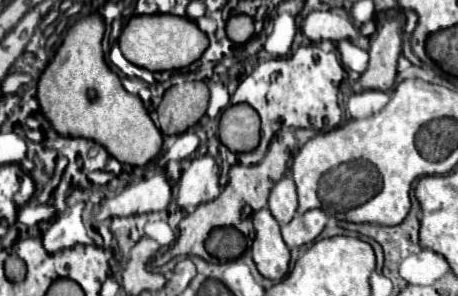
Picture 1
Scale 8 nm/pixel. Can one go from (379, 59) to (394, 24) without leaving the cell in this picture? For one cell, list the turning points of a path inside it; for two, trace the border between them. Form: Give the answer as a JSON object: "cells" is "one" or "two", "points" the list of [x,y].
{"cells":"one","points":[[374,55]]}

